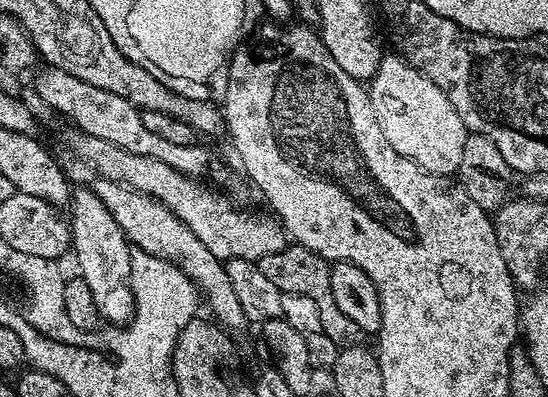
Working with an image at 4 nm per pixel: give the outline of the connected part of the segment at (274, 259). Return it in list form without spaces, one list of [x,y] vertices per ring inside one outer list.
[[[289,244],[282,252],[270,252],[270,256],[262,256],[259,260],[262,275],[276,284],[282,294],[304,294],[314,300],[321,317],[321,334],[330,336],[334,344],[341,348],[358,346],[365,341],[365,334],[354,320],[347,318],[334,301],[334,292],[330,289],[330,266],[325,259],[318,257],[312,250],[304,246]]]

